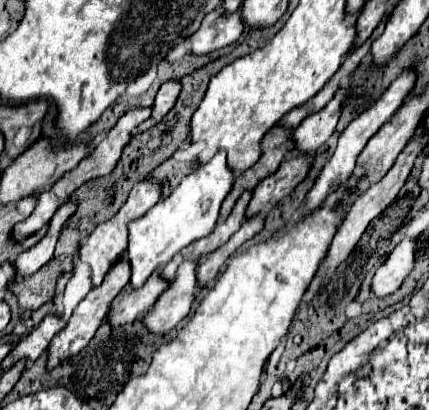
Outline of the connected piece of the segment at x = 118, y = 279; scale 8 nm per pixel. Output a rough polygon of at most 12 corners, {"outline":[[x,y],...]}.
{"outline":[[113,264],[49,344],[49,368],[79,354],[129,282]]}

